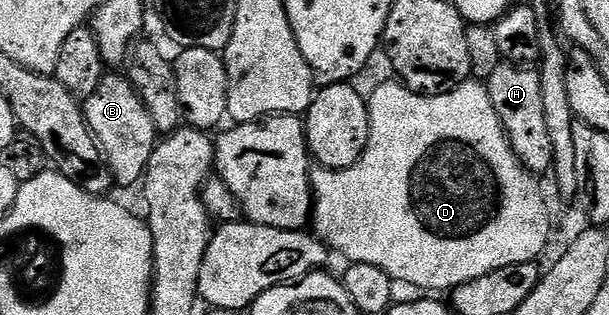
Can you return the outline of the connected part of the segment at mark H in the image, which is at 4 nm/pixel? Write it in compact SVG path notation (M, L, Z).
M502 62L498 66L498 70L494 70L494 74L490 74L486 87L490 94L490 102L494 102L494 110L502 122L504 133L508 135L508 141L517 158L533 174L541 174L540 172L551 173L552 163L554 162L554 142L550 142L550 129L546 126L546 114L542 107L542 82L540 81L539 71L528 66Z

